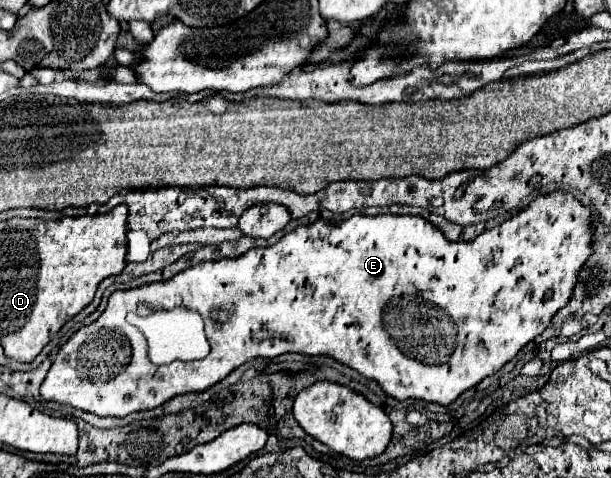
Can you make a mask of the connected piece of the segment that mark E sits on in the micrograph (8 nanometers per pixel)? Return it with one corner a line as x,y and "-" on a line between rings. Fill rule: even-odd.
555,190
551,194
539,194
525,210
511,216
503,224
499,224
491,230
485,230
483,234
479,234
471,242
449,242
441,234
441,230
437,230
429,220
425,220
421,216
393,216
393,214
361,216
361,214
357,214
357,216
351,216
351,218
343,220
341,224
333,224
333,222
327,222
327,220
317,220
309,226
295,228
293,232
285,234
273,246
251,248
249,252
245,252
239,258
233,258
233,260
223,258
223,260
217,260
217,262
197,264
193,268
187,268
187,270
175,274
173,278
169,278
165,282
145,284
145,286
139,286
139,288
113,292
109,296
109,304
107,304
105,312
99,316
99,320
93,322
91,326
85,326
79,332
75,332
65,342
65,346
61,346
55,362
51,364
51,370
45,378
45,382
41,384
41,396
45,400
55,400
55,402
61,402
61,404
69,404
73,408
79,408
79,410
85,410
85,412
91,412
91,414
97,414
97,416
119,416
121,418
121,416
127,416
131,412
157,408
157,406
165,404
167,400
171,400
173,396
179,396
179,394
203,392
203,390
211,388
213,384
221,382
229,372
233,372
235,368
239,368
247,360
275,358
275,356
285,354
285,352
299,352
299,354
307,354
307,356
317,356
317,354
331,356
337,362
347,364
349,368
357,370
365,378
375,380
389,396
393,396
397,400
421,398
425,402
437,402
437,404
449,406
459,394
477,386
485,376
491,376
497,370
501,370
525,344
535,340
547,328
551,318
569,302
569,298
573,294
573,288
575,288
575,282
579,278
579,270
583,268
583,264
591,256
591,250
593,250
591,212
589,212
587,206
583,206
579,200
575,200
573,194
563,192
563,190
-
175,306
193,308
203,316
207,340
211,344
211,352
203,360
191,360
191,362
175,360
171,364
153,366
153,362
147,356
145,338
137,338
135,328
125,320
125,316
129,312
151,314
155,310
171,310

